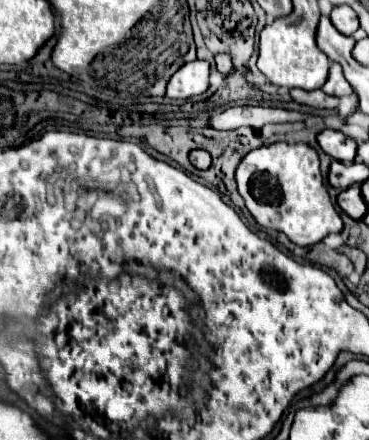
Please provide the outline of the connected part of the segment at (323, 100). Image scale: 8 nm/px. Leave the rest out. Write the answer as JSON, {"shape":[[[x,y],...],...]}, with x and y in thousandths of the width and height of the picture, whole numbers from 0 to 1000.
{"shape":[[[789,202],[789,220],[805,234],[827,234],[827,239],[843,239],[843,243],[859,243],[859,248],[908,248],[919,239],[919,225],[913,220],[881,216],[870,202],[859,202],[859,207]]]}

